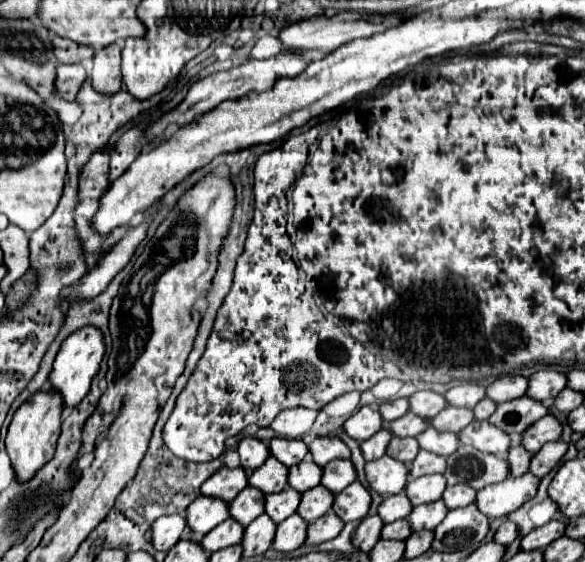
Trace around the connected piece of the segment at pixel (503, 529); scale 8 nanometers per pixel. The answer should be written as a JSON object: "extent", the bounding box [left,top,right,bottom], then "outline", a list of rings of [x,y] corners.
{"extent":[493,521,519,545],"outline":[[[505,521],[505,523],[497,529],[493,541],[495,541],[495,543],[501,543],[501,545],[509,545],[517,535],[519,535],[517,525],[515,525],[513,521]]]}

